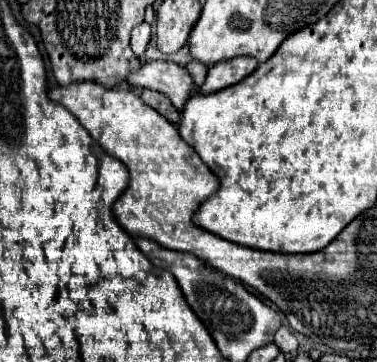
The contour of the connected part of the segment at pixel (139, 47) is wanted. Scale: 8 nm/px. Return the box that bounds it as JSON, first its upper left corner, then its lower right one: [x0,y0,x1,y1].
[132,23,152,57]

